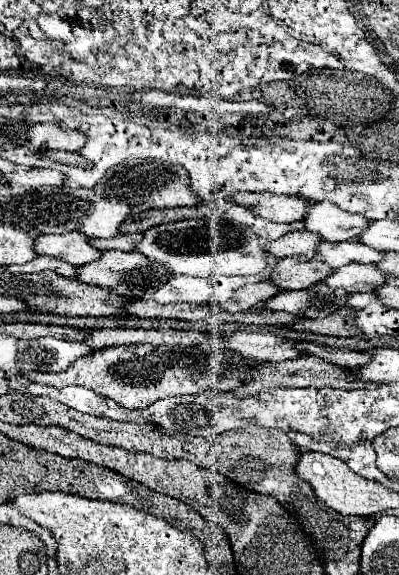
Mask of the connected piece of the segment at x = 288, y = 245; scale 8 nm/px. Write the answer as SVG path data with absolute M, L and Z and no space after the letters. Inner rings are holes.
M308 230L290 232L290 234L286 234L286 236L270 242L270 244L266 246L266 252L274 254L276 258L294 256L294 258L312 260L320 242L322 242L322 236L320 236L320 234L312 234L312 232L308 232Z

